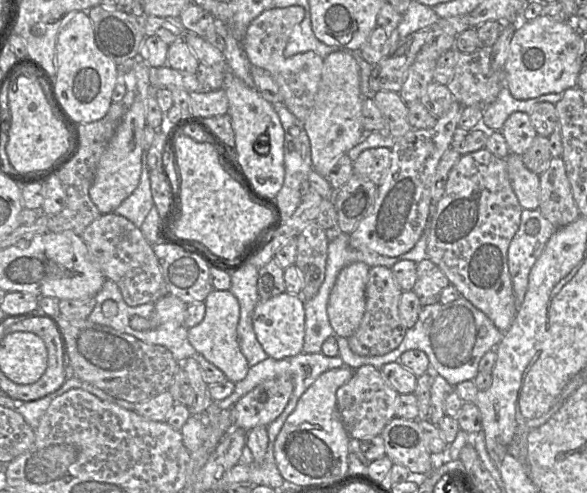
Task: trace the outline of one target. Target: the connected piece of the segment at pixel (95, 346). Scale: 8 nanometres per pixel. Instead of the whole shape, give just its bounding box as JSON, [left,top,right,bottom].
[50,317,179,403]

